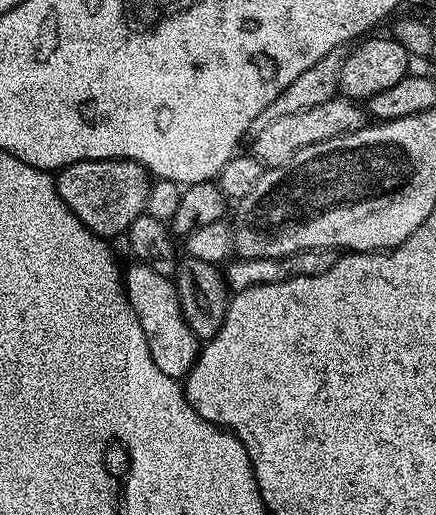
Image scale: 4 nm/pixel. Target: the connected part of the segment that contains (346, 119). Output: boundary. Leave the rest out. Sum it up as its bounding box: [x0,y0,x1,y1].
[252,98,364,168]

